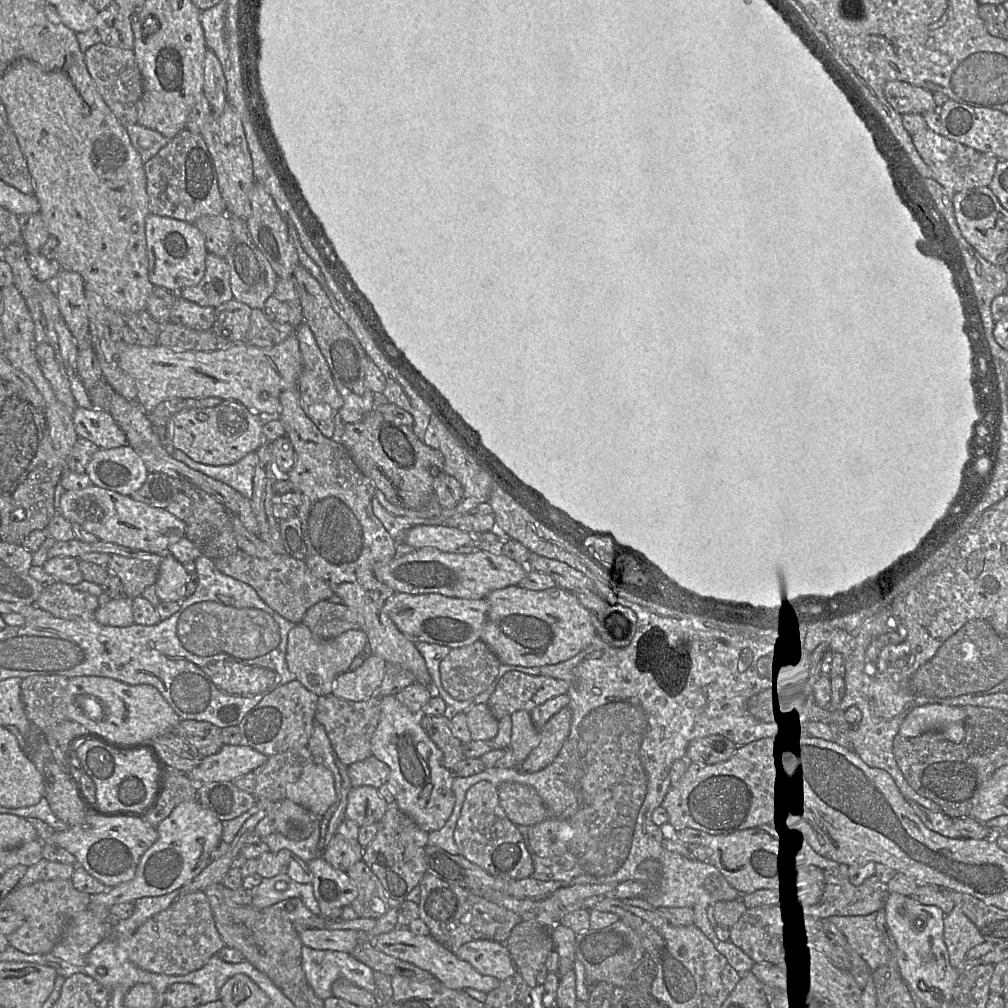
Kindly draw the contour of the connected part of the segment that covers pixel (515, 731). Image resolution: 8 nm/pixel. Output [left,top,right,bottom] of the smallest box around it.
[510,710,540,766]

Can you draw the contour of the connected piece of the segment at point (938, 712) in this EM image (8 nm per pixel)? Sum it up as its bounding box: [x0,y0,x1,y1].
[899,704,966,743]

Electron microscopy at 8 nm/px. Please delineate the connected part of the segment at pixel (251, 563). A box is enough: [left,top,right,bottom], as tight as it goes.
[214,550,343,624]

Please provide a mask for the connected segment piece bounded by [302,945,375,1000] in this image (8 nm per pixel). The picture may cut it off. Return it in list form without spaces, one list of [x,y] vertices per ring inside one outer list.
[[[303,945],[302,967],[314,993],[325,1000],[332,996],[332,984],[345,979],[374,994],[374,970],[351,953],[316,950]]]

